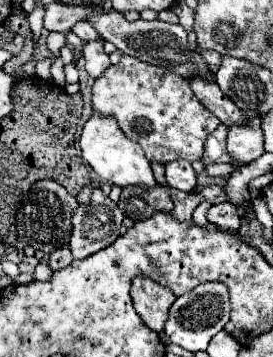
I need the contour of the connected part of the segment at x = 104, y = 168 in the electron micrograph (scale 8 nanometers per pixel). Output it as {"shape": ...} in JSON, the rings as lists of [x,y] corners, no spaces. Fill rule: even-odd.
{"shape":[[[92,113],[90,119],[86,121],[84,129],[82,129],[82,137],[80,137],[80,147],[82,147],[82,157],[86,159],[86,163],[106,181],[124,187],[124,185],[156,185],[152,169],[150,169],[150,161],[146,159],[142,147],[138,143],[134,143],[132,139],[128,139],[122,129],[118,127],[116,119],[108,117],[108,115],[100,115],[100,113]]]}

